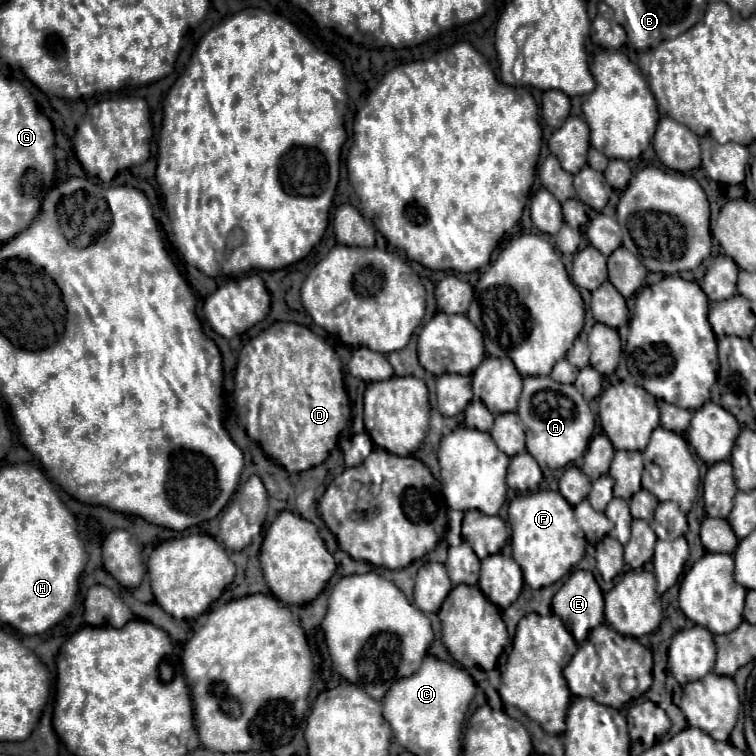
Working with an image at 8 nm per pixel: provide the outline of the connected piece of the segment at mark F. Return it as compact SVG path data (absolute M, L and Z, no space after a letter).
M556 491L516 495L508 507L508 523L512 527L512 557L532 589L542 589L560 581L584 555L586 539L576 527L572 505Z

